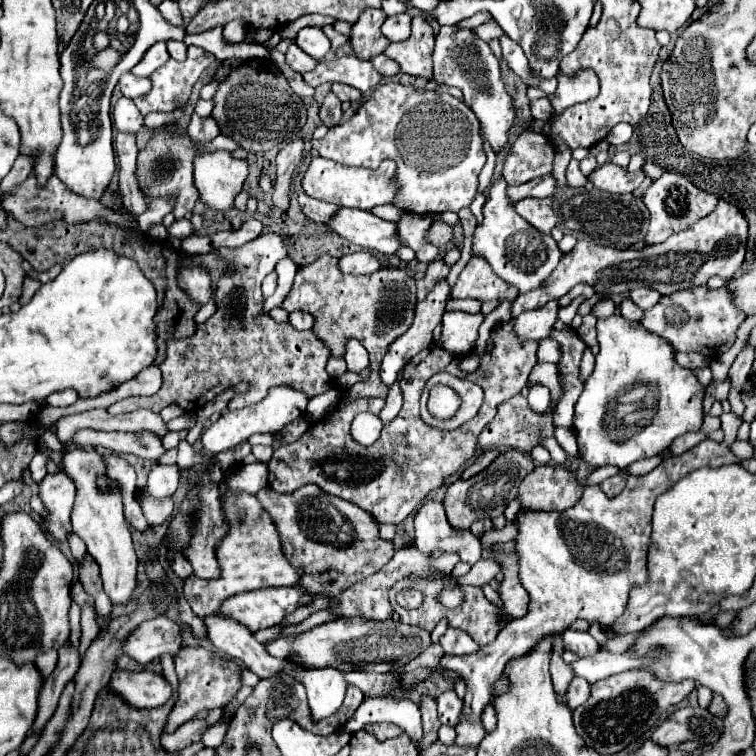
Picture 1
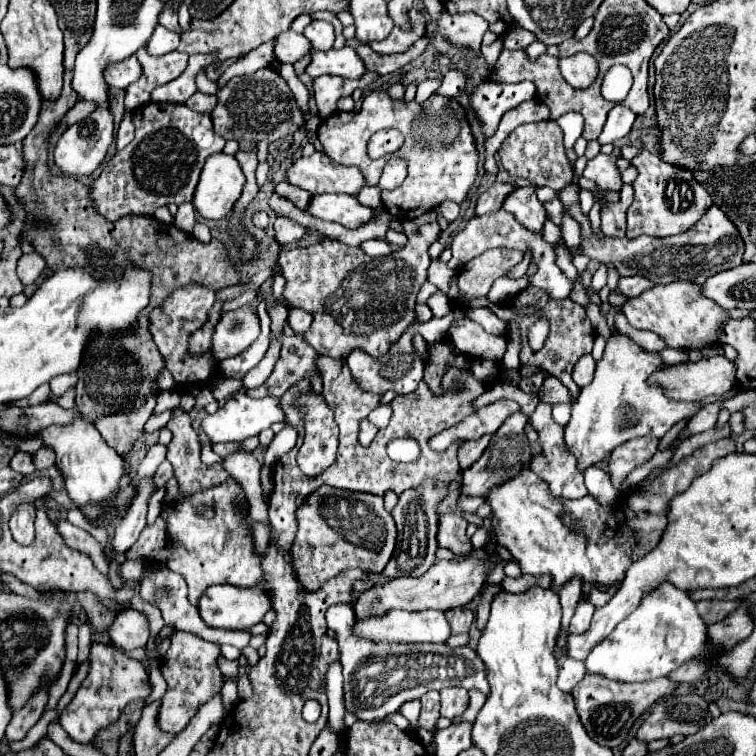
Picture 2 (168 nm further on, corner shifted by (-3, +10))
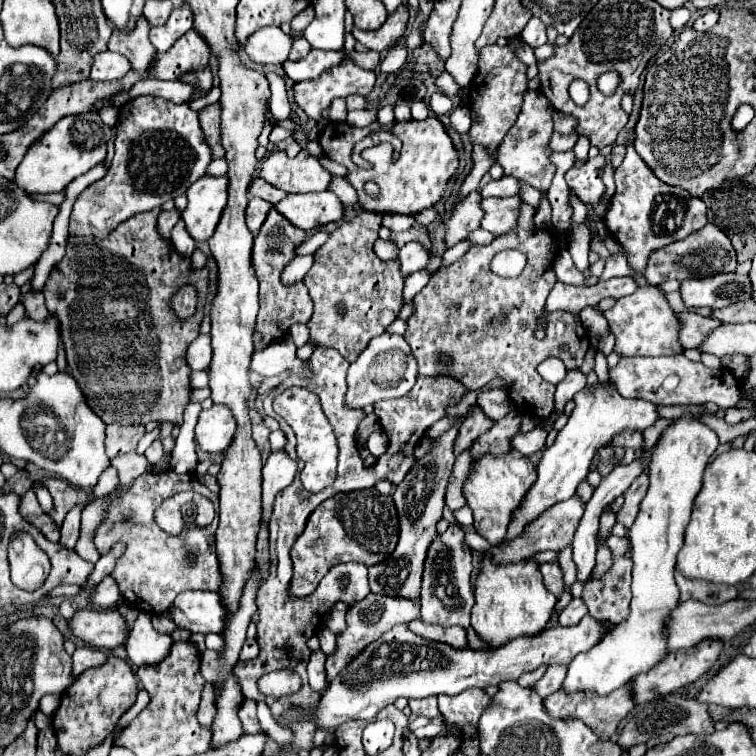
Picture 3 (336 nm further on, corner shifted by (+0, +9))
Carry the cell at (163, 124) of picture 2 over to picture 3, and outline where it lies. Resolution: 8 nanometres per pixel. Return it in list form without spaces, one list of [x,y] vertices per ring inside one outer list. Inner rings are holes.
[[[154,95],[136,97],[120,107],[116,131],[116,153],[106,177],[86,187],[74,203],[70,217],[72,235],[106,237],[128,217],[162,207],[168,199],[184,195],[212,161],[210,147],[198,125],[198,111],[186,103],[176,105]]]

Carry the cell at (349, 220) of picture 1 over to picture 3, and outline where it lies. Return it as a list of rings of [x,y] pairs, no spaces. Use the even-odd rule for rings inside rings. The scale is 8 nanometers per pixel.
[[[332,191],[288,195],[278,205],[274,205],[290,223],[310,231],[330,223],[338,223],[344,217],[344,205]]]

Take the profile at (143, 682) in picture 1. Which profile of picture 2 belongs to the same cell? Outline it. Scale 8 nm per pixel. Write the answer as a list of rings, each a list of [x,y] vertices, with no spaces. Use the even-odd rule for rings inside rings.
[[[93,644],[89,654],[89,672],[75,692],[73,700],[63,708],[59,722],[63,730],[79,744],[91,744],[97,734],[115,724],[125,708],[125,704],[135,702],[139,698],[147,698],[151,692],[149,674],[139,660],[129,658],[123,650],[107,644]]]

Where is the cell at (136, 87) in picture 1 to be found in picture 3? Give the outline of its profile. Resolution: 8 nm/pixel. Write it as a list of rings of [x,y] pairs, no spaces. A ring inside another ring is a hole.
[[[104,51],[94,57],[90,79],[92,81],[118,81],[130,71],[130,67],[132,67],[130,61],[122,57],[120,53]]]

